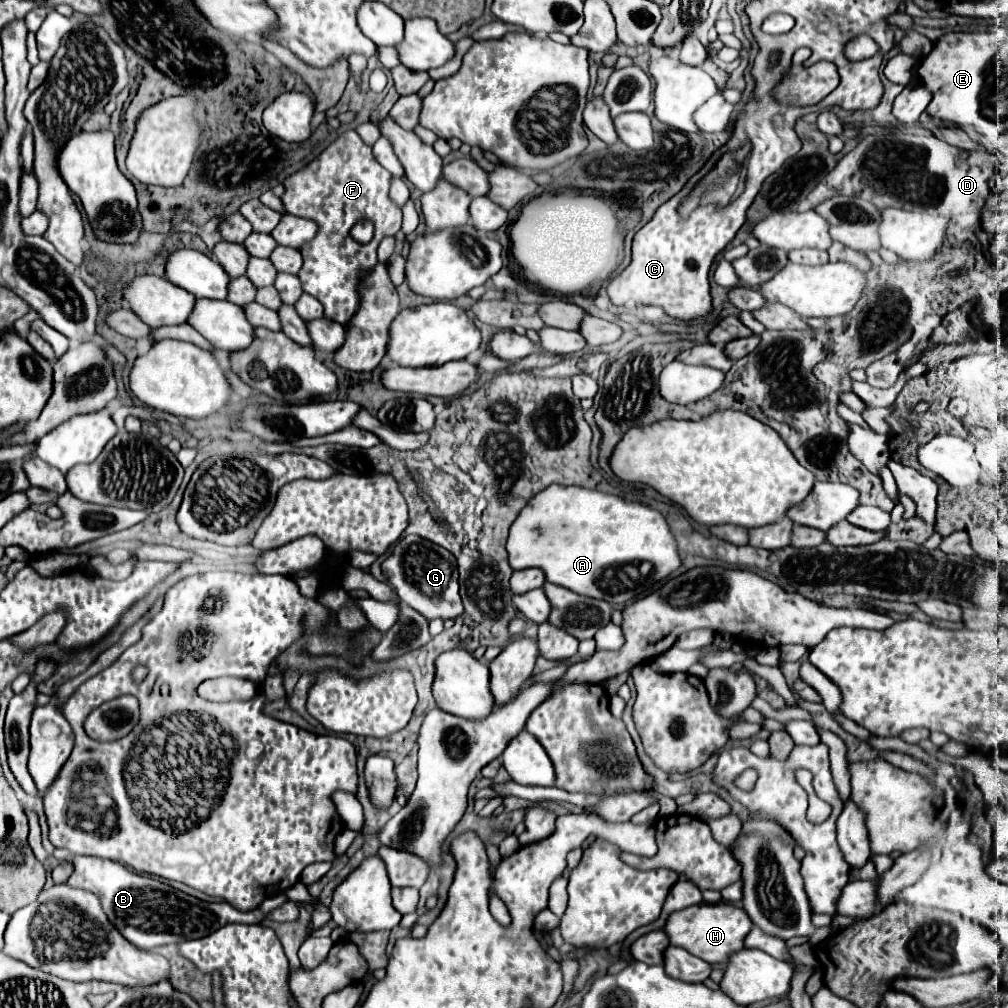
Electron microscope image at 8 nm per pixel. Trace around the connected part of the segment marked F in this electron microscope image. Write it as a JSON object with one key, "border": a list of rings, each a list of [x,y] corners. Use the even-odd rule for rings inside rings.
{"border":[[[353,130],[339,134],[337,140],[331,142],[315,160],[311,160],[305,168],[297,170],[295,174],[283,180],[283,186],[285,186],[285,194],[281,196],[283,208],[293,216],[315,220],[319,228],[315,234],[315,240],[309,240],[307,244],[299,248],[303,256],[303,266],[297,278],[301,280],[303,292],[315,296],[323,304],[323,310],[325,310],[323,316],[339,324],[347,324],[347,320],[351,320],[351,316],[355,314],[355,308],[359,306],[359,290],[357,290],[359,278],[363,270],[369,270],[377,264],[379,242],[387,236],[395,236],[401,230],[401,210],[389,198],[389,182],[391,182],[391,174],[375,160],[371,146],[363,144],[363,140],[359,140],[357,132]],[[359,220],[371,220],[375,224],[375,236],[369,244],[359,244],[349,236],[349,230]]]}

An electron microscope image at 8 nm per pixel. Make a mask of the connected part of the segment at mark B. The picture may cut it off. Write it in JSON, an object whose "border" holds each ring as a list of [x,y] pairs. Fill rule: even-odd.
{"border":[[[71,856],[75,864],[75,872],[67,880],[71,888],[81,888],[93,892],[101,900],[101,908],[107,914],[107,920],[119,930],[119,934],[131,942],[135,948],[151,950],[163,944],[181,944],[187,940],[209,936],[211,932],[223,928],[231,922],[245,922],[245,924],[259,924],[269,912],[288,901],[284,893],[266,898],[257,908],[248,912],[241,912],[227,902],[201,902],[185,892],[171,888],[159,880],[139,876],[127,866],[95,858],[95,856]]]}

